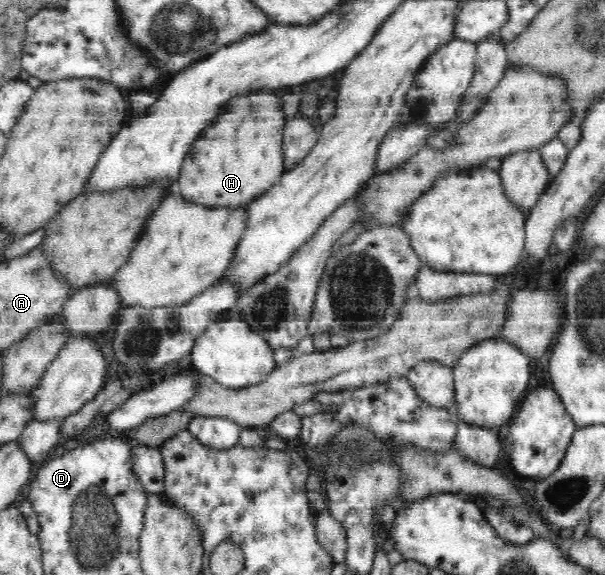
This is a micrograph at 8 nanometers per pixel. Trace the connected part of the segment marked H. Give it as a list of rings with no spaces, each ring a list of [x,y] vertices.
[[[251,96],[251,100],[235,100],[235,104],[227,108],[227,116],[223,116],[223,120],[219,120],[219,124],[215,124],[215,128],[211,128],[199,144],[195,144],[195,152],[187,156],[175,191],[183,195],[187,202],[208,210],[245,210],[253,200],[278,183],[287,171],[282,146],[286,122],[281,96]]]

